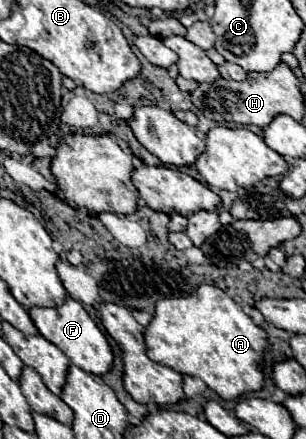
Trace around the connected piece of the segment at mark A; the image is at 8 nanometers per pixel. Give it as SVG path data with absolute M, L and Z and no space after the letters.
M199 285L191 295L161 299L145 329L147 357L183 375L201 379L225 401L236 400L263 385L259 363L267 343L267 333L219 287Z

